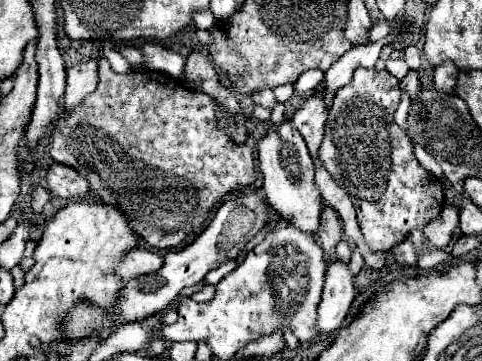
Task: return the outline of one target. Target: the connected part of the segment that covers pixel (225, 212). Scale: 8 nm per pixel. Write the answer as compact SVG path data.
M246 188L244 192L232 194L226 202L222 202L222 206L216 212L216 218L192 244L188 244L182 250L174 250L174 252L170 250L164 256L164 266L160 268L160 272L154 272L152 276L142 276L142 278L130 280L122 288L120 302L116 304L116 308L112 312L104 312L100 308L78 304L68 314L68 320L64 326L64 336L68 340L76 340L76 338L90 334L92 330L102 330L112 324L122 324L122 322L132 322L132 320L144 320L146 316L162 312L164 308L170 306L172 300L178 298L182 288L198 284L210 270L234 260L240 252L244 252L244 246L264 226L266 210L268 210L268 204L264 200L264 194L260 194L258 190Z

